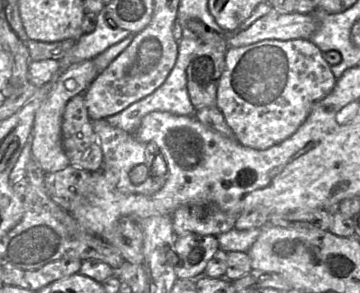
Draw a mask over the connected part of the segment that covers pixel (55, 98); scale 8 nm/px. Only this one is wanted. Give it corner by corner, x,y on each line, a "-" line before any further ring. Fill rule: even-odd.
84,60
72,65
57,76
55,85
38,109
31,132
32,158
38,162
44,173
54,173
69,166
69,159
62,143
64,110
72,97
84,94
97,75
98,71
93,60

